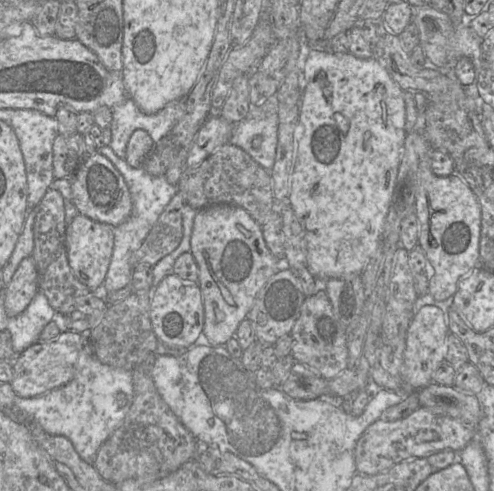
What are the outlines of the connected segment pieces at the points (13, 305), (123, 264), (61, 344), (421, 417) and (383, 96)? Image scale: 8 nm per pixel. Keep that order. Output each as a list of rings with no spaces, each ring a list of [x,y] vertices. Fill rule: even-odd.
[[[28,256],[20,262],[11,282],[5,286],[4,308],[7,316],[15,317],[22,313],[38,290],[37,268],[33,257]]]
[[[103,145],[98,150],[98,153],[108,158],[121,173],[129,189],[132,201],[132,210],[129,218],[113,228],[113,252],[105,280],[102,284],[107,293],[111,293],[130,285],[133,271],[130,266],[130,258],[140,248],[165,207],[178,192],[178,188],[171,185],[165,175],[152,176],[142,167],[131,167],[125,159],[118,157],[110,146]]]
[[[74,331],[61,332],[50,341],[38,341],[12,361],[13,378],[10,382],[14,392],[22,398],[40,396],[67,384],[74,376],[77,359],[86,348],[87,337]]]
[[[425,407],[417,408],[406,418],[396,421],[379,419],[363,432],[355,448],[356,473],[376,475],[403,461],[421,458],[436,452],[460,452],[476,438],[477,427],[459,420],[437,415]]]
[[[310,43],[304,74],[305,89],[301,95],[299,121],[294,131],[293,164],[289,186],[289,205],[305,231],[307,268],[317,280],[328,280],[361,275],[364,268],[375,255],[381,243],[381,234],[393,195],[400,160],[402,157],[405,131],[405,104],[403,90],[390,77],[382,63],[374,56],[358,58],[349,52],[332,52],[327,43]]]

